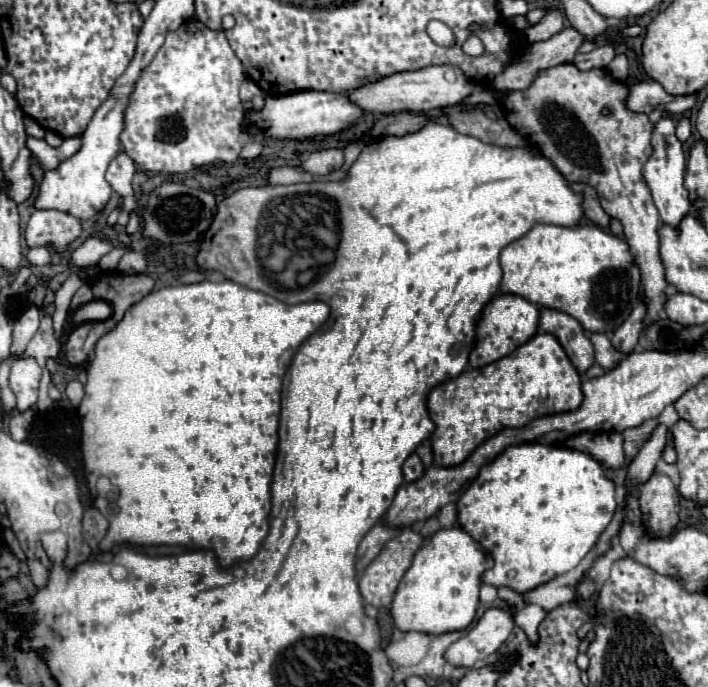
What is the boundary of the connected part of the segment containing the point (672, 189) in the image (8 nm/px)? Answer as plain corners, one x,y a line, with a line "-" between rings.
662,118
656,126
654,126
654,134
652,134
652,156
650,160
644,164
642,168
642,176
652,192
654,204
660,212
662,224
668,224
672,228
678,228
682,218
688,216
690,210
690,200
688,200
688,192
684,188
684,150
682,150
682,142
676,138
674,134
674,122
670,118

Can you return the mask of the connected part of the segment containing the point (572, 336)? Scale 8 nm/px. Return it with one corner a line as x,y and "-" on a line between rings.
542,308
540,328
544,332
552,334
560,342
560,346
568,354
572,366
576,366
576,370
580,374
584,374
594,364
592,342
586,338
584,328
580,326
580,322
576,318
564,314
560,310

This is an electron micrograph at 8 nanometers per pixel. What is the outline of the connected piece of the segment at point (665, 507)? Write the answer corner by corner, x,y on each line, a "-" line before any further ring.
652,474
640,488
644,526
654,536
670,536
678,524
678,490
666,474

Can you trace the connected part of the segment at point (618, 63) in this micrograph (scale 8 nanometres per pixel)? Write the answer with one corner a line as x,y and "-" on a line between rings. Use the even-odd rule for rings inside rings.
618,54
610,64
608,64
608,70
612,72
612,76
620,82
624,82
628,78
628,58
626,54

